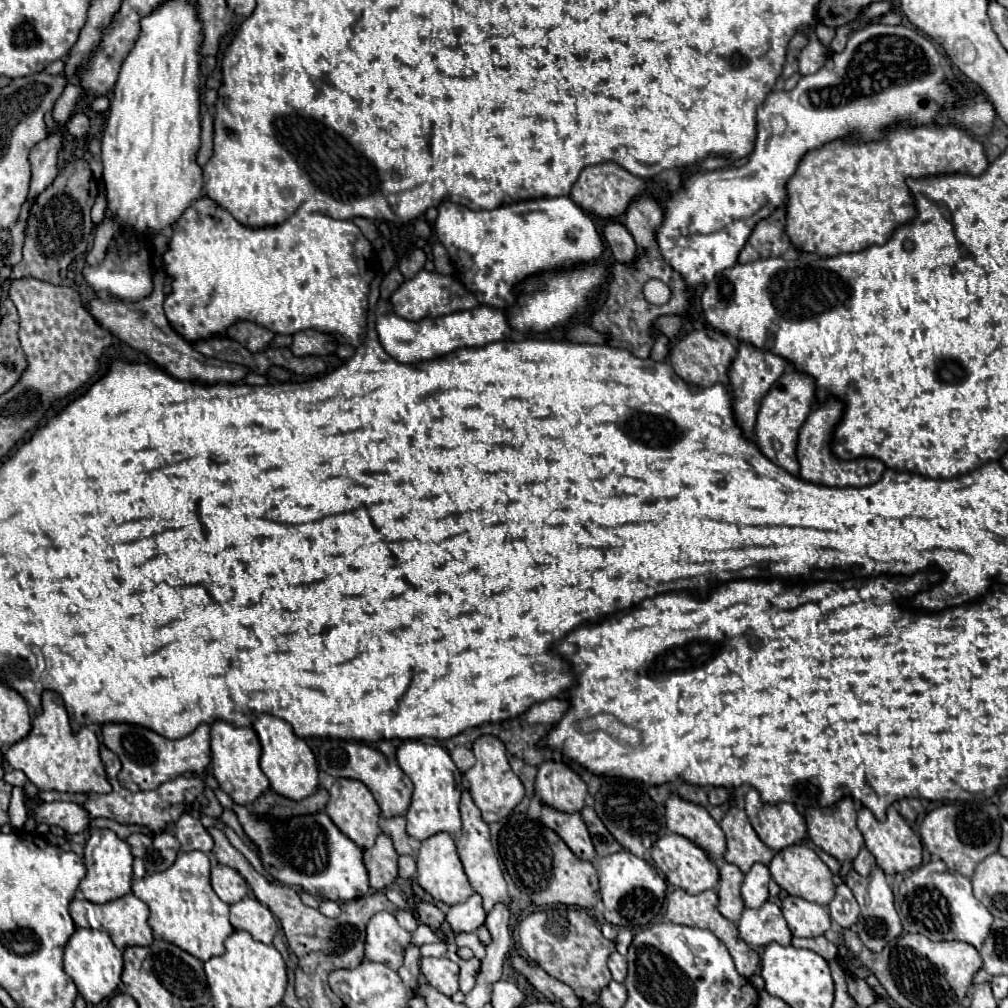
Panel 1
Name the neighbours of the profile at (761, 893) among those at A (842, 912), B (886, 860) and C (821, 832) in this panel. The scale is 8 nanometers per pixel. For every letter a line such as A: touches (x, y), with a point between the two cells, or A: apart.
A: apart
B: apart
C: apart

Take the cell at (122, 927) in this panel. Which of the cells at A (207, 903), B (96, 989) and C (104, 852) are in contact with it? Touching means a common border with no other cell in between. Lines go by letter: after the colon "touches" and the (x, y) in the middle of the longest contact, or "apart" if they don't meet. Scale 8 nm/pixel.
A: touches (148, 913)
B: touches (104, 932)
C: touches (105, 902)

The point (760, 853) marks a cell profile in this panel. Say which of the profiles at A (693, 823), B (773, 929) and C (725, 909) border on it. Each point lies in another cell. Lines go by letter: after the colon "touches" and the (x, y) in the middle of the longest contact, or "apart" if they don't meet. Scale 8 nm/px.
A: touches (725, 840)
B: apart
C: touches (734, 864)

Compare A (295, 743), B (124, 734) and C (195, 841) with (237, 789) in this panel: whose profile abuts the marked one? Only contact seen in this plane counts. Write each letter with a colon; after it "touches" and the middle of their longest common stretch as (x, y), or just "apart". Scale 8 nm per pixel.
A: touches (260, 757)
B: touches (209, 747)
C: apart

